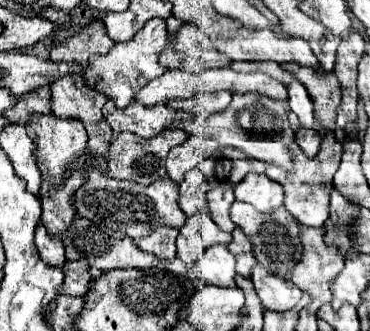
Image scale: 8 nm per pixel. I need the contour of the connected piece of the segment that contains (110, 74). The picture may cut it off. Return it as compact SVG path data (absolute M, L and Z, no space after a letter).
M154 17L134 35L132 41L116 43L116 47L110 49L106 55L90 57L90 63L88 63L88 69L84 73L84 79L96 91L102 91L104 95L110 95L118 109L128 107L128 103L134 101L134 95L146 83L150 83L152 79L156 79L158 75L162 75L166 71L166 67L162 67L158 57L170 45L172 45L172 39L170 39L170 31L166 29L166 21Z

